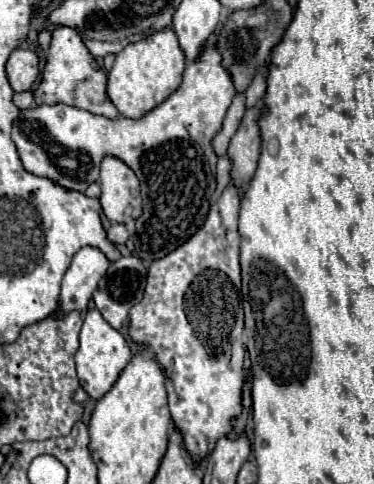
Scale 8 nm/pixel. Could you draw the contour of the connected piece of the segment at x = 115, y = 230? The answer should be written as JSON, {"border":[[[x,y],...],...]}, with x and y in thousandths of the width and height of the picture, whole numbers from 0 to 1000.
{"border":[[[305,461],[294,473],[289,473],[289,494],[305,502],[305,506],[332,506],[342,498],[348,481],[337,473],[337,465],[321,465],[321,461]]]}

